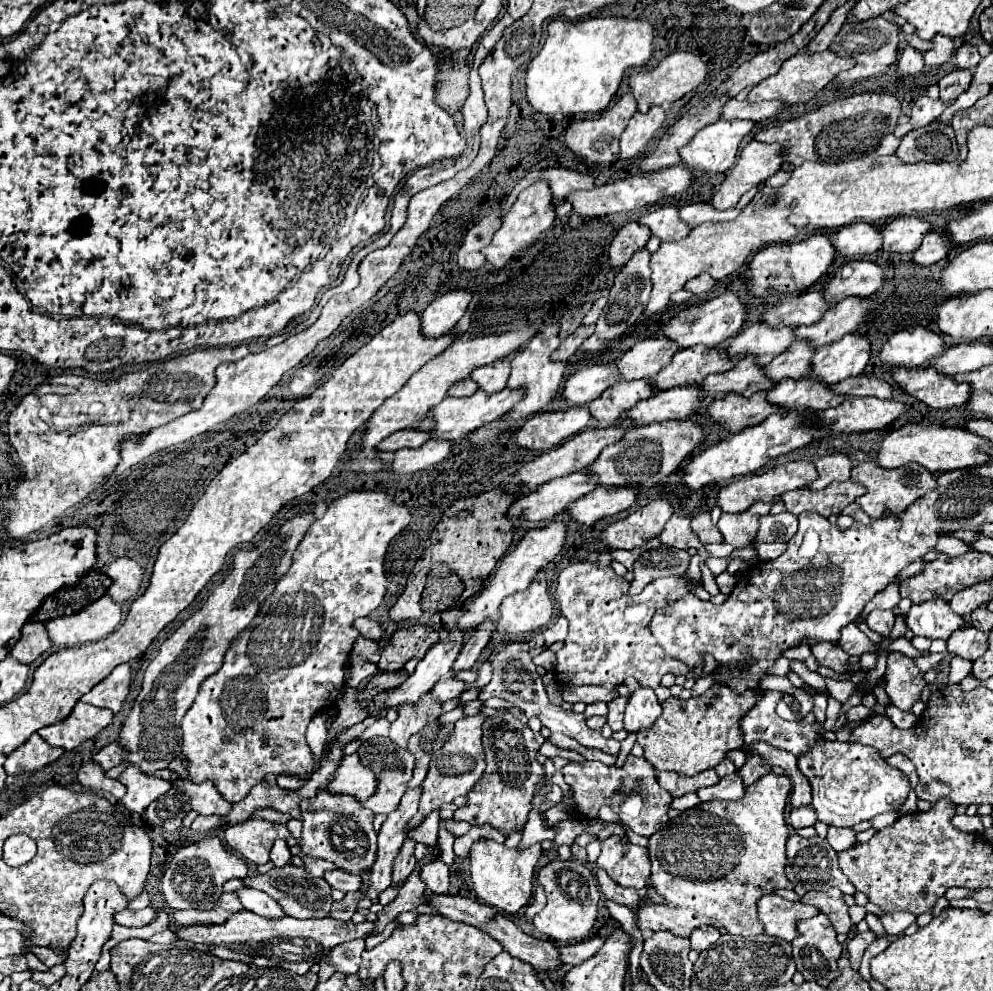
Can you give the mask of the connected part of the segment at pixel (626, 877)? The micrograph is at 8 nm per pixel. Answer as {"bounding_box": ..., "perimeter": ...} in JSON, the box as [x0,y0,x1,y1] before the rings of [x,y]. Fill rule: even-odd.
{"bounding_box":[597,835,651,889],"perimeter":[[[611,835],[603,841],[597,865],[601,865],[609,873],[609,877],[613,877],[613,881],[617,881],[619,885],[633,889],[647,887],[651,875],[647,847],[629,843],[625,851],[623,839],[619,835]]]}

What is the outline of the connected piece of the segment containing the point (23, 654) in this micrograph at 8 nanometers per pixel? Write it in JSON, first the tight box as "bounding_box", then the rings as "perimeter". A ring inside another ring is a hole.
{"bounding_box":[9,623,51,663],"perimeter":[[[25,623],[21,629],[21,639],[11,647],[9,655],[21,663],[33,663],[41,653],[51,647],[43,623]]]}

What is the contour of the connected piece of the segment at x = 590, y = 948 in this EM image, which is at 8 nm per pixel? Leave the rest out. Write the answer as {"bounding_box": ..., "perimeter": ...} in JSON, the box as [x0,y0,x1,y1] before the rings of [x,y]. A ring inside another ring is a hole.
{"bounding_box":[559,935,605,967],"perimeter":[[[595,935],[595,937],[587,939],[587,941],[573,943],[573,945],[565,945],[565,947],[559,949],[559,953],[561,953],[563,963],[567,963],[567,965],[573,967],[573,965],[581,965],[587,959],[591,959],[603,947],[603,943],[605,943],[605,937]]]}

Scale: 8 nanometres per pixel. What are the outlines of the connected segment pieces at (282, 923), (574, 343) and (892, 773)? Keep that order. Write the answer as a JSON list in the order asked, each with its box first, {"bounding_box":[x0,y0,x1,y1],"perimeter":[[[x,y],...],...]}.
[{"bounding_box":[179,911,373,975],"perimeter":[[[237,911],[229,917],[223,925],[195,925],[195,927],[183,927],[179,929],[179,937],[193,941],[193,943],[205,943],[209,945],[211,953],[221,959],[231,961],[243,961],[259,967],[283,967],[297,975],[303,975],[311,969],[313,963],[319,963],[335,945],[367,937],[373,931],[373,923],[365,921],[361,925],[355,925],[351,921],[339,921],[339,919],[293,919],[293,917],[279,917],[279,919],[267,919],[253,911]]]},{"bounding_box":[551,325,593,361],"perimeter":[[[583,325],[577,327],[575,333],[571,333],[567,339],[561,341],[559,349],[551,355],[551,361],[567,361],[581,347],[581,343],[591,335],[593,335],[593,325],[591,327],[583,327]]]},{"bounding_box":[797,741,911,827],"perimeter":[[[825,741],[823,749],[811,749],[797,757],[801,773],[813,787],[813,809],[817,817],[833,827],[853,827],[885,811],[899,811],[911,791],[909,779],[887,765],[877,749],[861,743]]]}]

